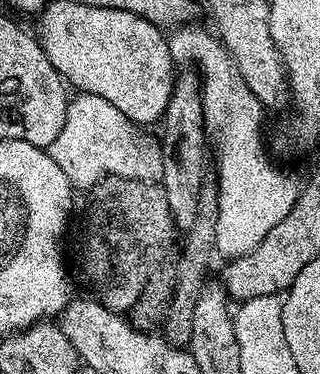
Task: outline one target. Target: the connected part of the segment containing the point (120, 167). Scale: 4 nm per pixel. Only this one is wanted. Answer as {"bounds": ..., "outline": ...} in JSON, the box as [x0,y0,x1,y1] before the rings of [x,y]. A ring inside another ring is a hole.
{"bounds":[47,92,163,189],"outline":[[[85,92],[74,95],[64,116],[63,128],[47,150],[52,161],[76,189],[93,187],[107,177],[160,183],[163,172],[160,145],[156,141],[137,137],[134,125],[125,115],[121,117],[121,124],[113,124],[113,132],[117,132],[117,136],[113,136],[113,132],[109,132],[109,124],[105,124],[105,120],[109,120],[109,108],[112,107],[99,95]],[[73,112],[77,112],[81,120],[69,120],[68,116],[73,116]]]}

